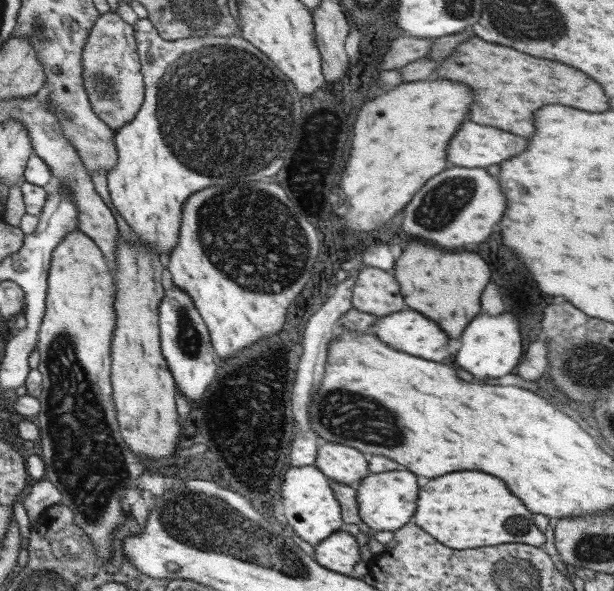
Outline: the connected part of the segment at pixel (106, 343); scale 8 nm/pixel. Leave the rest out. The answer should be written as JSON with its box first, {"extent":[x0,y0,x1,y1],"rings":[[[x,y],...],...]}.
{"extent":[36,228,146,559],"rings":[[[77,228],[67,232],[56,245],[47,282],[47,309],[42,322],[42,327],[40,327],[39,342],[37,345],[37,351],[40,354],[40,361],[37,369],[44,375],[44,388],[43,393],[40,396],[42,408],[36,416],[36,421],[38,421],[37,424],[41,430],[41,457],[46,463],[46,479],[56,485],[56,490],[61,494],[59,502],[68,505],[68,508],[71,508],[74,522],[83,530],[84,535],[88,535],[91,543],[95,546],[95,555],[101,559],[107,559],[111,555],[111,540],[114,539],[111,532],[115,531],[115,528],[119,527],[130,516],[130,512],[123,511],[120,508],[120,499],[123,498],[122,494],[124,489],[130,486],[132,480],[139,478],[146,471],[144,466],[140,463],[141,458],[130,452],[130,449],[126,446],[122,436],[120,436],[114,403],[112,402],[110,353],[112,331],[114,331],[114,322],[115,318],[117,318],[113,302],[115,302],[115,286],[113,284],[113,278],[110,274],[110,267],[106,264],[106,258],[103,257],[98,245],[91,237]]]}

